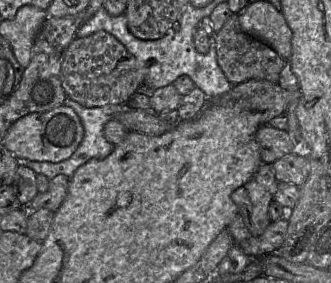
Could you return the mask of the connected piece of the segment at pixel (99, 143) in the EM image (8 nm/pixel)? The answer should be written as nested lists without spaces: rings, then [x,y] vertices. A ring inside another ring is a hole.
[[[66,98],[64,101],[64,104],[70,108],[72,108],[76,114],[79,116],[81,123],[83,125],[84,129],[84,136],[82,141],[80,142],[77,149],[74,151],[74,153],[71,155],[70,158],[67,160],[58,162],[58,163],[52,163],[52,162],[41,162],[41,161],[29,161],[29,160],[20,160],[21,164],[27,166],[28,168],[32,169],[36,174],[43,174],[46,177],[48,177],[49,180],[53,179],[55,176],[62,174],[66,175],[68,178],[71,178],[75,171],[88,162],[91,159],[98,159],[102,160],[108,157],[111,152],[114,149],[114,145],[105,138],[104,136],[104,127],[105,124],[111,120],[114,119],[114,117],[122,112],[129,111],[131,107],[126,104],[108,104],[101,107],[92,107],[87,108],[79,104],[78,102]]]

